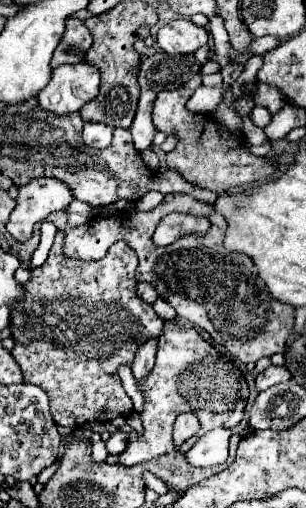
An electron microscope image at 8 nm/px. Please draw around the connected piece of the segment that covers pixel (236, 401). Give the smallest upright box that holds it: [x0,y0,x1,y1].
[118,321,248,467]

